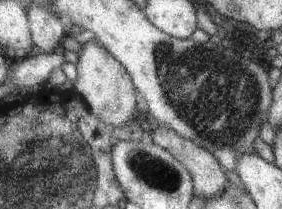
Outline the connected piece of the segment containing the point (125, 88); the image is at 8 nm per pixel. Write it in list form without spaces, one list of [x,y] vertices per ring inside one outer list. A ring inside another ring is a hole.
[[[94,40],[84,44],[79,52],[79,62],[76,64],[78,78],[74,92],[86,100],[91,113],[105,124],[115,127],[125,127],[137,118],[137,90],[131,74],[107,48]]]

